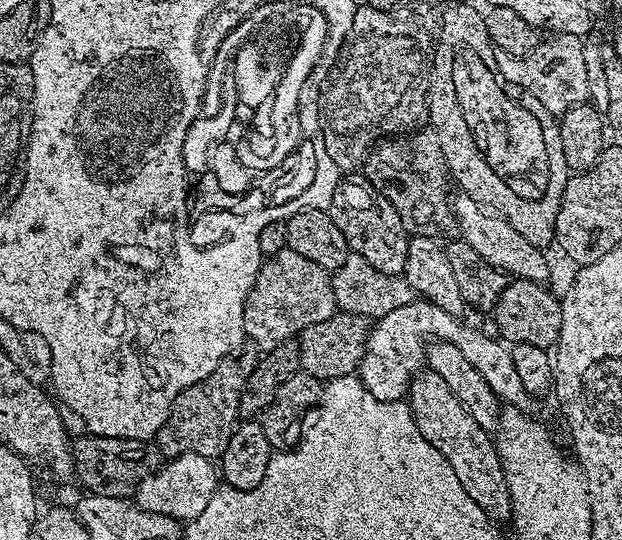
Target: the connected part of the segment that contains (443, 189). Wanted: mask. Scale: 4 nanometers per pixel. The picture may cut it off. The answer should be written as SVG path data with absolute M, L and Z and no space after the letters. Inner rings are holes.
M424 126L416 135L416 176L412 176L412 184L404 184L400 193L392 196L394 210L398 210L398 218L402 218L402 226L413 236L443 237L443 232L453 231L454 204L448 200L448 184L450 173L448 163L444 160L442 146L438 142L438 134L431 127Z

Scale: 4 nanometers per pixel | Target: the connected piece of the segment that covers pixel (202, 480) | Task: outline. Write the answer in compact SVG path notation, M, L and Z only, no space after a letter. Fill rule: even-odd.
M182 454L161 463L157 472L152 472L137 486L134 503L150 514L166 514L170 518L187 522L198 518L206 510L206 502L216 493L218 468L211 459L202 454Z

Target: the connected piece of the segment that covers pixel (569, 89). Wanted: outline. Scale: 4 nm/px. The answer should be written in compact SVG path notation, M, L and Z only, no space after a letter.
M552 34L541 39L537 48L525 56L508 56L506 50L495 49L498 70L510 82L522 86L550 114L557 118L566 110L585 103L588 100L588 83L586 82L586 54L584 40L574 34Z

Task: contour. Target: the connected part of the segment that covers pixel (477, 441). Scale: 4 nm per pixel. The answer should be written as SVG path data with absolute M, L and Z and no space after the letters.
M421 370L412 377L412 385L408 387L406 397L408 409L412 412L418 430L422 430L422 438L454 466L454 474L458 482L462 482L462 490L482 506L482 510L493 522L511 521L512 499L506 486L506 474L502 470L500 450L497 441L470 414L466 414L466 406L454 398L450 386L438 378L431 370Z

